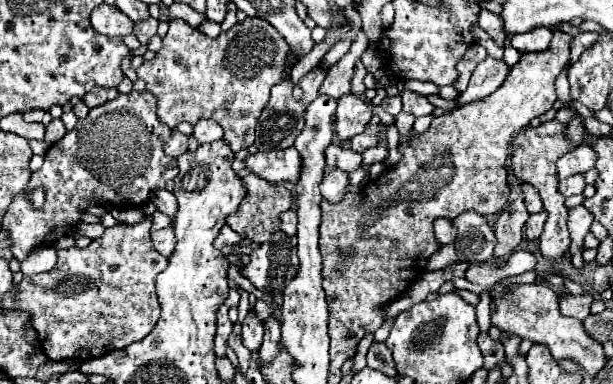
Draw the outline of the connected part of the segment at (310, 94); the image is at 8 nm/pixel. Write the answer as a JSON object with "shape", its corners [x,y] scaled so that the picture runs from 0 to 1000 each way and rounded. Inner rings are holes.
{"shape":[[[512,177],[506,193],[499,193],[493,208],[489,208],[489,229],[493,229],[493,240],[496,240],[496,250],[493,250],[493,276],[502,276],[506,266],[512,266],[512,255],[519,250],[519,234],[522,234],[522,224],[525,224],[525,208],[529,208],[529,193],[525,193],[525,182],[519,182],[519,177]]]}

